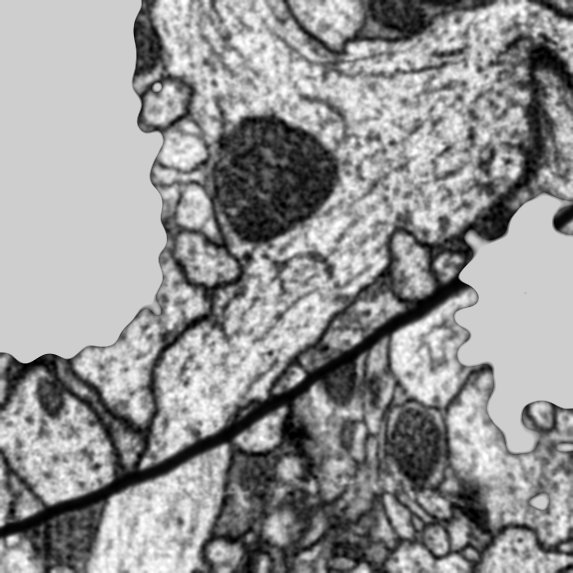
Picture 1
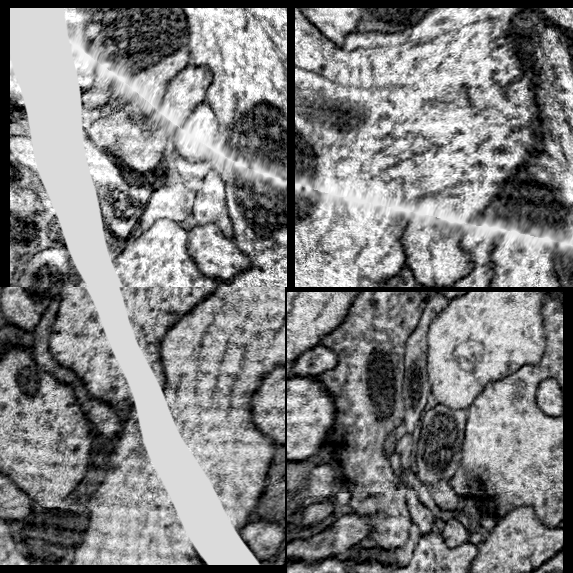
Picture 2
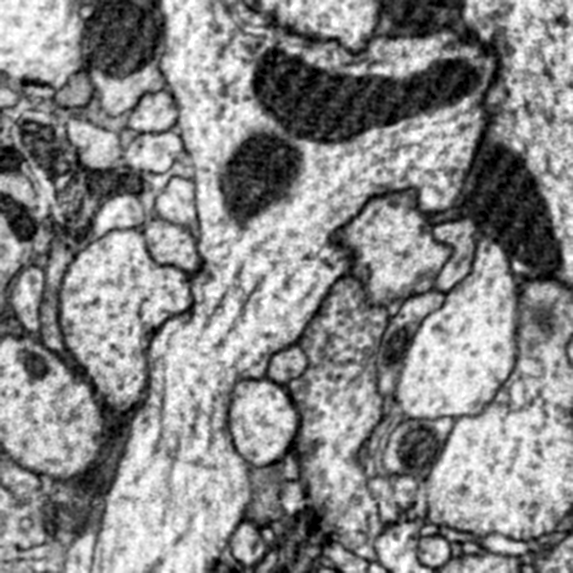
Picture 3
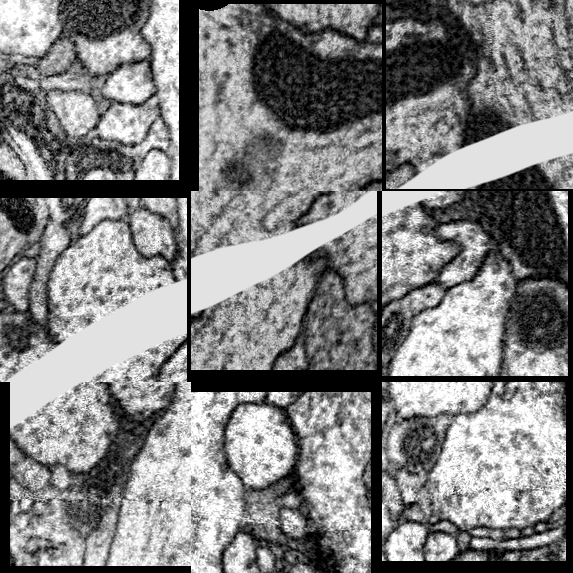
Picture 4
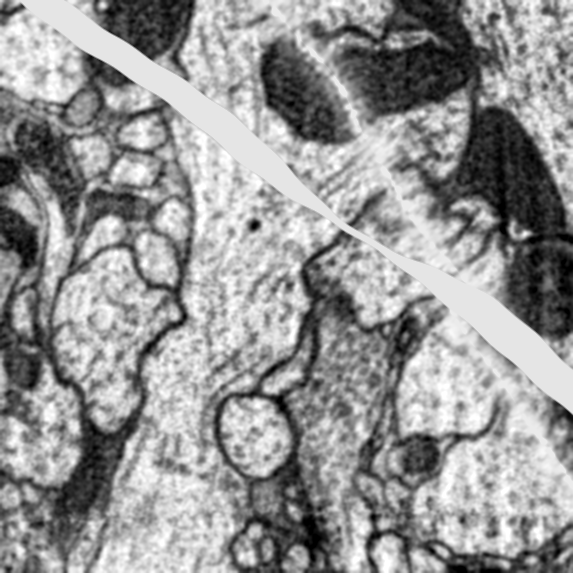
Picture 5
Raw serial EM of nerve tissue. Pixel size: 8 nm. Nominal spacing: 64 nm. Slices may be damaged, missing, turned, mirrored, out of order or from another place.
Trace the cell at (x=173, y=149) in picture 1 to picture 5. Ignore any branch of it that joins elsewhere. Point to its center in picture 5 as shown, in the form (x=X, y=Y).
(x=135, y=169)

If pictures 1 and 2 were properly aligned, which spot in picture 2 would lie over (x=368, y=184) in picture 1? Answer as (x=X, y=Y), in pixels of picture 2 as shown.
(x=351, y=183)

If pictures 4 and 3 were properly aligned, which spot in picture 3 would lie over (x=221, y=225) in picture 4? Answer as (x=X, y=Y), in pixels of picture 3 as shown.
(x=245, y=250)

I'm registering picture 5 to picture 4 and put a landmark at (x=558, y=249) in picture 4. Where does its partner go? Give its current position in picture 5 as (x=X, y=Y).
(x=558, y=215)

